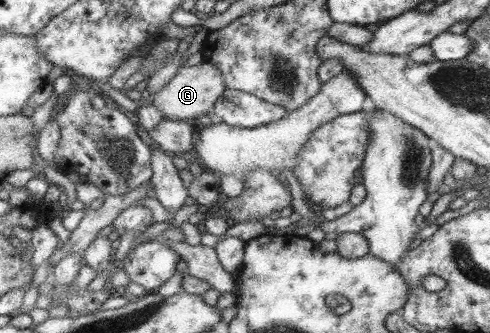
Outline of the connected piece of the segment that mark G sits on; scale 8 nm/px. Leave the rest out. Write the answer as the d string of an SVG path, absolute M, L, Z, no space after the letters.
M203 60L194 66L180 67L170 82L164 85L162 90L152 94L149 101L161 110L166 119L191 122L202 114L212 111L214 103L226 89L222 71L217 66Z

